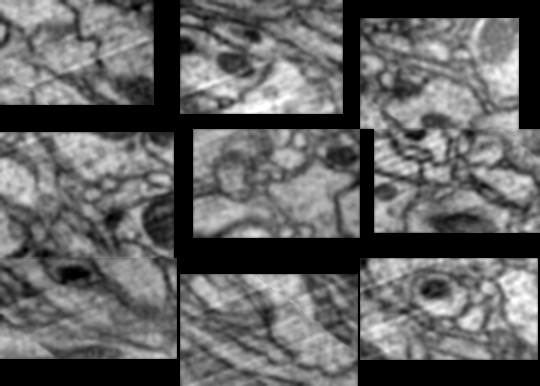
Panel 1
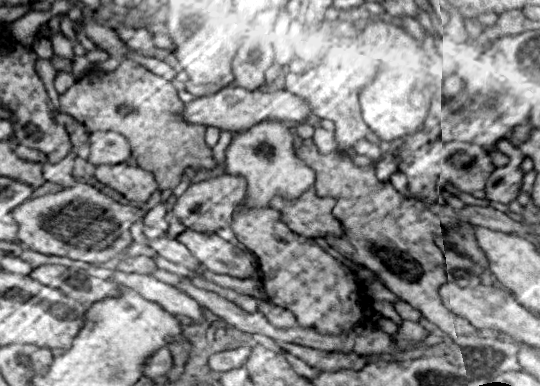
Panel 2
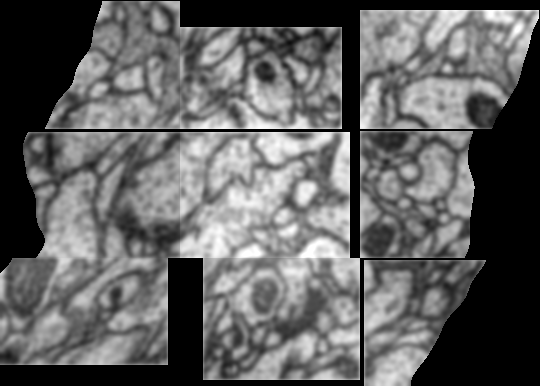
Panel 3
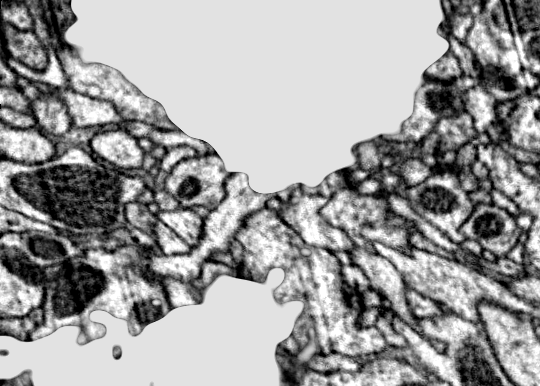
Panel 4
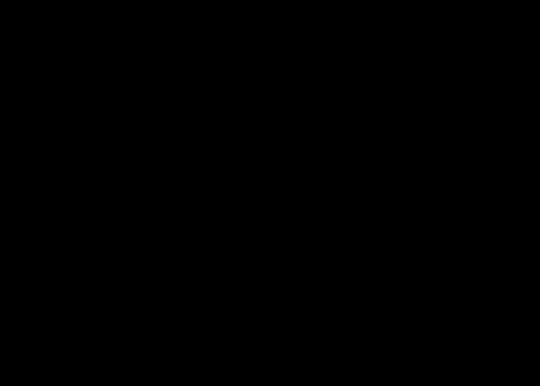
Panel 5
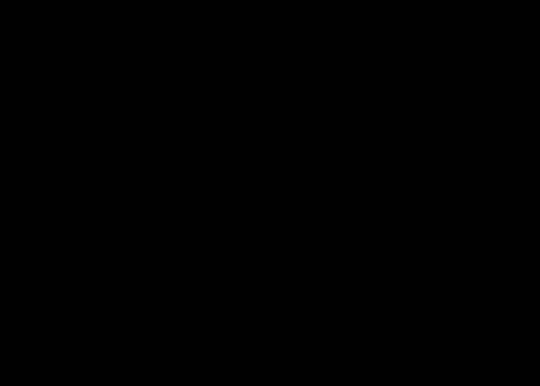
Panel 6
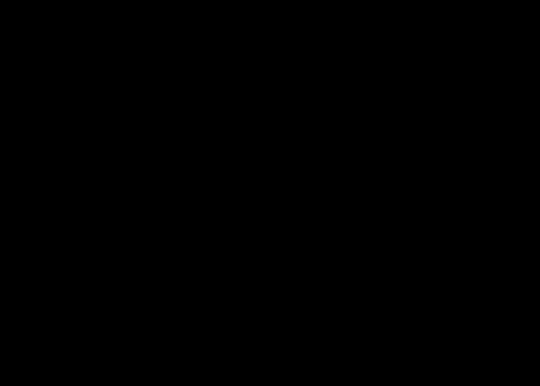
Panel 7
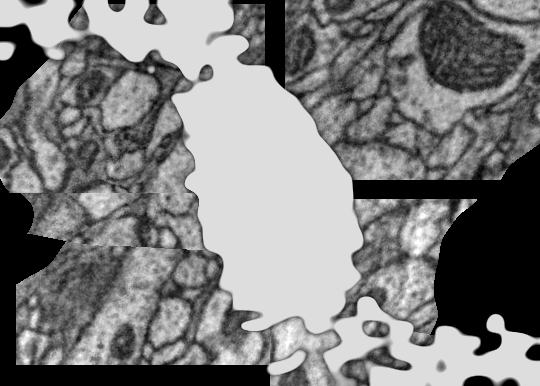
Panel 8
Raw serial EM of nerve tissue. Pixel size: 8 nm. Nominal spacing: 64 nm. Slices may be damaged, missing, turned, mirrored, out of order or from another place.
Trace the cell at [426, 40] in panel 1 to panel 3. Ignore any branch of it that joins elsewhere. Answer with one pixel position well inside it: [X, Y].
[457, 46]

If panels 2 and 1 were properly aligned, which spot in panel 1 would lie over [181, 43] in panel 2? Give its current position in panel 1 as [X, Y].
[488, 57]

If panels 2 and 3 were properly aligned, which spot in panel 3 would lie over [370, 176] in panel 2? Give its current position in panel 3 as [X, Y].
[262, 224]

